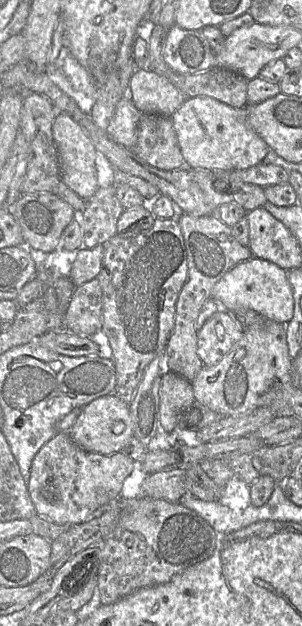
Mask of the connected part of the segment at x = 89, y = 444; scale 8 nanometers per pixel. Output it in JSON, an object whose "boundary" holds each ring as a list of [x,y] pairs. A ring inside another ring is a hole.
{"boundary":[[[108,394],[85,405],[68,431],[82,449],[103,455],[121,452],[133,437],[133,423],[129,404],[116,394]]]}

